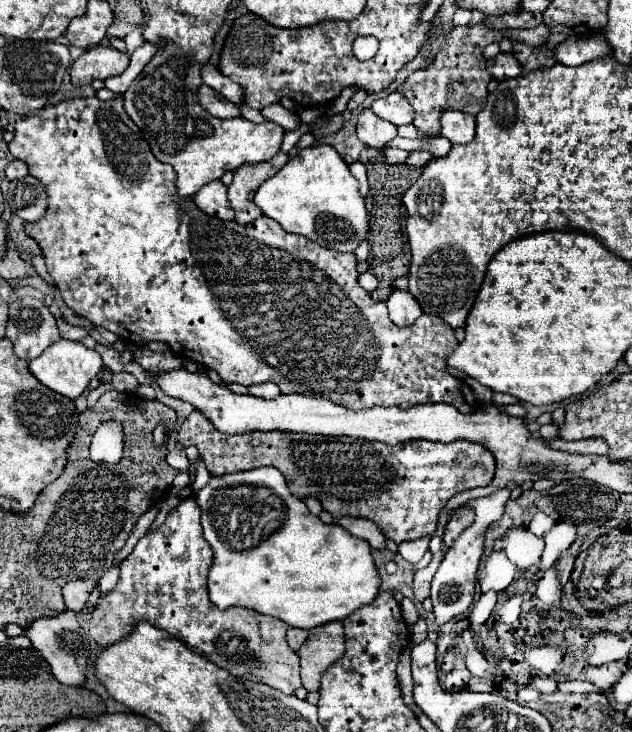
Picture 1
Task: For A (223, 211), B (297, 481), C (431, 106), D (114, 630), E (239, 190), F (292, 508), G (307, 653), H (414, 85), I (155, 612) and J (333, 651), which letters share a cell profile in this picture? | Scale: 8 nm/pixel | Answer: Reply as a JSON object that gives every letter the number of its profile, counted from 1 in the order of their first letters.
{"A":1,"B":2,"C":3,"D":4,"E":5,"F":6,"G":7,"H":3,"I":4,"J":7}

